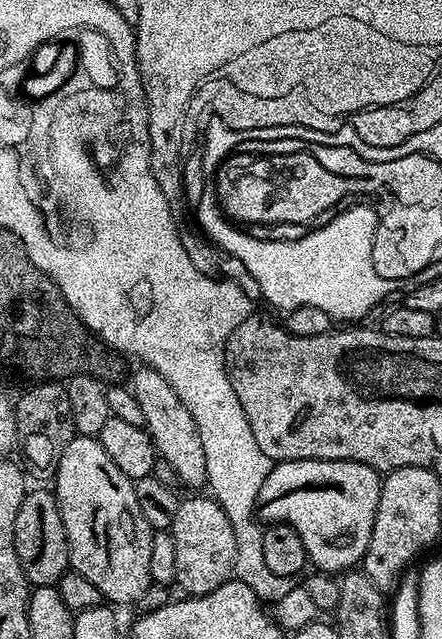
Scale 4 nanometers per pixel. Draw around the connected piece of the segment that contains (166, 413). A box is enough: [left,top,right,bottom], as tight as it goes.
[129,366,206,490]

